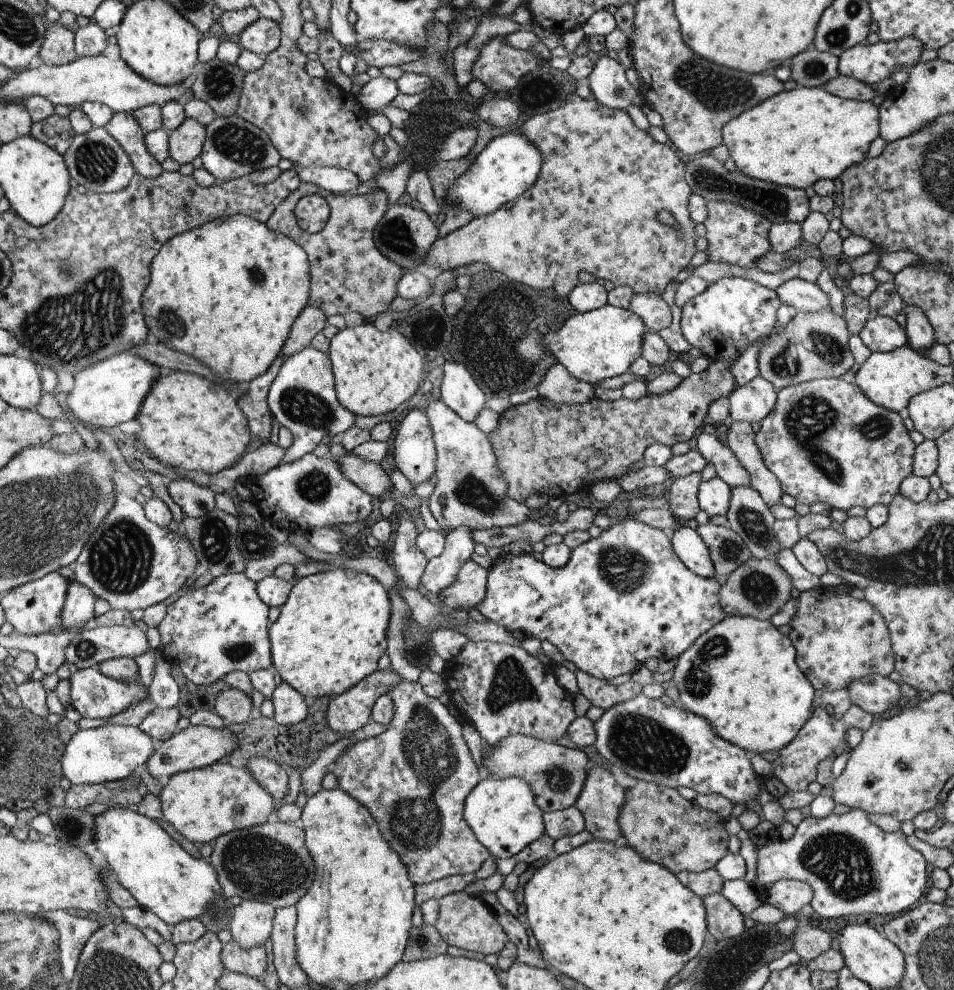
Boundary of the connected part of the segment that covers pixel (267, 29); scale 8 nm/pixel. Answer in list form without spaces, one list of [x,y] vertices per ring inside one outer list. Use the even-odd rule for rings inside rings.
[[[260,17],[239,34],[236,42],[242,49],[266,58],[280,46],[280,27],[275,20]]]

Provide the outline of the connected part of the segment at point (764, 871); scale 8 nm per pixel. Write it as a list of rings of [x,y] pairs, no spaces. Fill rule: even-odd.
[[[862,809],[826,818],[808,816],[797,826],[795,834],[788,840],[773,839],[756,847],[757,866],[754,884],[772,886],[776,880],[795,880],[808,883],[813,890],[811,906],[816,917],[860,916],[860,914],[900,914],[912,908],[926,890],[926,860],[919,851],[908,845],[904,834],[898,830],[884,832],[867,817]]]

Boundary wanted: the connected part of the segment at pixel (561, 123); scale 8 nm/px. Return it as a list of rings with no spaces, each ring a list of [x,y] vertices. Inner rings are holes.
[[[576,93],[560,108],[540,114],[540,116],[534,116],[528,122],[523,123],[524,125],[521,125],[520,122],[520,128],[516,130],[516,133],[527,136],[543,154],[543,165],[536,184],[524,195],[520,195],[515,200],[516,204],[512,208],[496,209],[492,214],[476,217],[468,224],[449,232],[446,236],[438,237],[429,248],[422,263],[444,272],[444,270],[454,270],[458,266],[468,266],[473,262],[484,262],[484,264],[489,264],[493,271],[502,272],[508,278],[516,280],[516,282],[522,282],[522,284],[530,285],[538,290],[552,289],[560,297],[569,296],[569,292],[579,284],[578,274],[582,271],[588,272],[596,278],[602,278],[602,280],[610,280],[615,286],[629,286],[633,288],[636,295],[638,293],[662,295],[666,290],[666,286],[676,279],[676,276],[690,264],[692,256],[698,252],[696,250],[696,241],[699,237],[694,231],[696,223],[689,214],[689,198],[692,192],[685,179],[685,170],[687,168],[686,164],[676,155],[675,148],[671,144],[656,141],[648,131],[638,128],[626,111],[608,108],[600,104],[594,97],[584,99]],[[662,210],[668,210],[676,219],[677,224],[680,224],[682,234],[684,234],[682,238],[679,236],[678,229],[674,229],[670,225],[664,225],[658,220],[658,214]]]

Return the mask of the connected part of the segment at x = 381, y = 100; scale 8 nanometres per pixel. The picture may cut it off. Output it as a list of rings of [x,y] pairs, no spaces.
[[[386,77],[371,78],[355,97],[372,112],[380,112],[399,94],[397,82]]]

